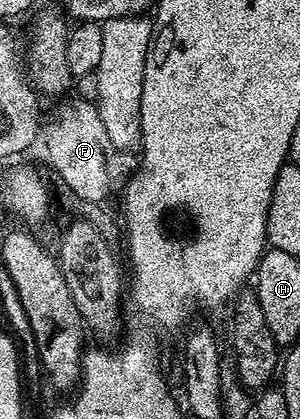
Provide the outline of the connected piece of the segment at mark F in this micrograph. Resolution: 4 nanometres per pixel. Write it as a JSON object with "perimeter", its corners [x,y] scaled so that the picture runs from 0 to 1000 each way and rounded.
{"perimeter":[[[243,229],[213,236],[140,284],[100,370],[157,391],[187,415],[193,432],[253,458],[277,477],[353,480],[370,453],[377,415],[397,403],[417,420],[450,413],[467,375],[447,360],[397,360],[377,353],[363,315],[337,289],[327,251]]]}

